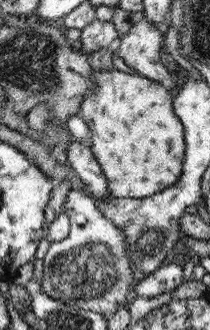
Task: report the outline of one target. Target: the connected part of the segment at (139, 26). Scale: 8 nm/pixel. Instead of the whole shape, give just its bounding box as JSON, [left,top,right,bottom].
[116,18,174,83]

